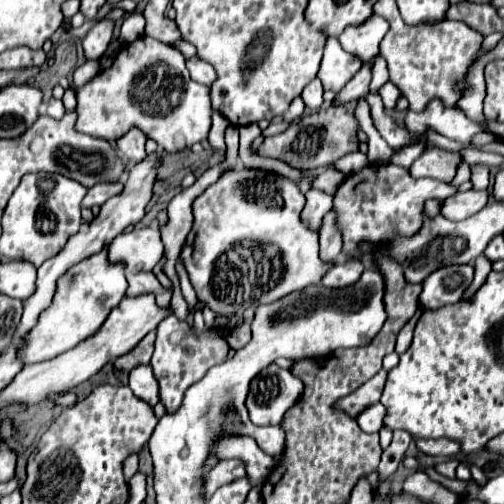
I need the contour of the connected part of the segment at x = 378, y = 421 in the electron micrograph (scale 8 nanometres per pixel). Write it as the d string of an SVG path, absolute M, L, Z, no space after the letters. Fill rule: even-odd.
M378 403L378 405L370 405L364 413L360 413L356 421L360 429L366 433L380 433L380 429L384 429L384 417L386 417L386 409L382 403Z

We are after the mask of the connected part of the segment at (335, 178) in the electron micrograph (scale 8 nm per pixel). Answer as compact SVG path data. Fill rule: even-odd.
M326 171L326 173L322 173L322 175L314 181L312 187L322 189L322 191L328 193L328 195L336 195L338 185L342 185L342 181L344 181L344 175L342 175L342 173L338 173L338 171Z

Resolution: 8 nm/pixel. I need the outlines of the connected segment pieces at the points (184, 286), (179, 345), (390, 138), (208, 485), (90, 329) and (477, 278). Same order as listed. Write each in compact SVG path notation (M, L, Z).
M180 257L177 259L175 267L179 277L182 295L185 298L189 306L189 309L192 311L196 304L198 303L198 300L196 297L196 292L190 283L188 274L184 268L184 265Z
M170 313L166 319L160 321L156 349L152 355L152 369L154 369L154 377L160 385L160 403L164 403L168 413L178 411L188 385L200 381L208 373L210 367L226 361L228 351L230 351L226 337L232 333L234 327L238 327L242 323L244 323L244 317L238 313L220 315L220 317L216 317L214 327L208 327L200 335L196 335L194 327L188 325L186 321L180 321L174 313Z
M368 93L366 97L366 103L370 105L372 109L372 119L374 119L374 125L378 129L378 133L382 135L382 139L394 149L394 151L400 151L402 147L406 145L412 145L414 143L414 133L404 127L398 127L386 113L384 113L384 105L382 105L382 99L378 93Z
M222 459L216 469L208 471L206 475L206 483L204 483L204 491L202 491L202 497L208 501L214 491L222 485L228 485L236 479L244 477L244 465L240 465L240 461L232 461L232 459Z
M106 249L70 267L58 279L52 303L38 315L36 325L20 339L20 347L16 355L22 361L22 365L48 361L76 347L80 341L86 341L88 337L92 337L106 321L112 307L116 307L124 299L126 289L128 289L128 281L124 277L124 269L122 265L108 263Z
M480 256L475 262L475 272L472 285L469 287L468 291L464 293L462 300L470 299L472 295L484 284L488 273L492 270L492 264L484 256Z

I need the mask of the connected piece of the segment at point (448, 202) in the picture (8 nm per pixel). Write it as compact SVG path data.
M470 189L470 191L460 191L454 197L444 199L442 205L442 215L448 217L450 221L464 221L478 211L482 211L488 205L488 191L482 189Z

